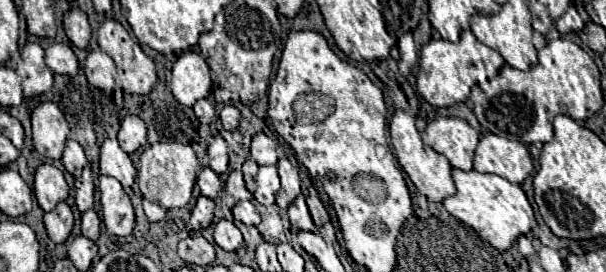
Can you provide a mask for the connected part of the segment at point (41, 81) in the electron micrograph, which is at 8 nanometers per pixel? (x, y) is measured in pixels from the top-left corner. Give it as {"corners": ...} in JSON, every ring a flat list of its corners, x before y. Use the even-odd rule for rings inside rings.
{"corners":[[27,43,23,47,17,73,23,79,23,95,39,95,53,85,53,73,43,61,43,47,39,43]]}

